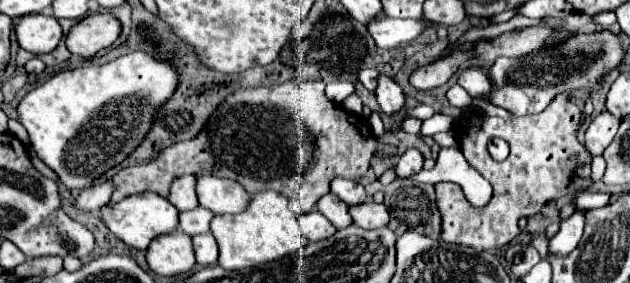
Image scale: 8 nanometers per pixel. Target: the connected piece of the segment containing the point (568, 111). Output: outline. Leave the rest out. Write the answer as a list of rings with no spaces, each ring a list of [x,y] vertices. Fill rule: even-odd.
[[[558,95],[544,109],[544,113],[514,117],[510,121],[498,117],[486,119],[468,113],[456,127],[460,149],[466,161],[490,181],[494,195],[486,207],[476,209],[466,201],[458,185],[450,187],[448,183],[436,183],[436,205],[442,217],[440,237],[446,243],[458,243],[472,249],[500,249],[520,233],[520,217],[532,217],[544,203],[588,189],[592,159],[584,145],[580,145],[576,139],[578,121],[580,109],[570,103],[566,95]],[[492,137],[500,137],[510,143],[510,155],[502,163],[494,161],[486,149]]]

